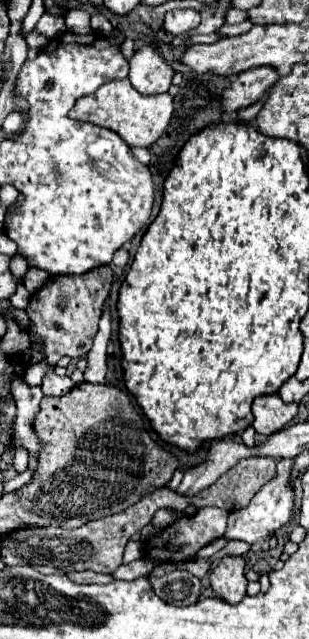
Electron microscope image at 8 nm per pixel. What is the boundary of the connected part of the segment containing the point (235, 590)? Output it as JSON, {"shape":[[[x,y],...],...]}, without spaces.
{"shape":[[[225,556],[209,576],[217,596],[229,604],[237,604],[245,596],[247,578],[245,578],[245,558],[243,556]]]}

